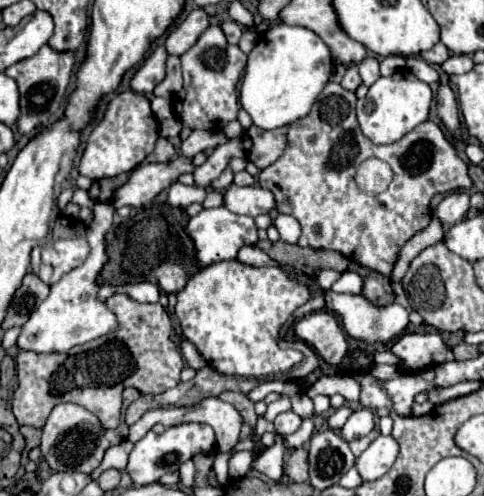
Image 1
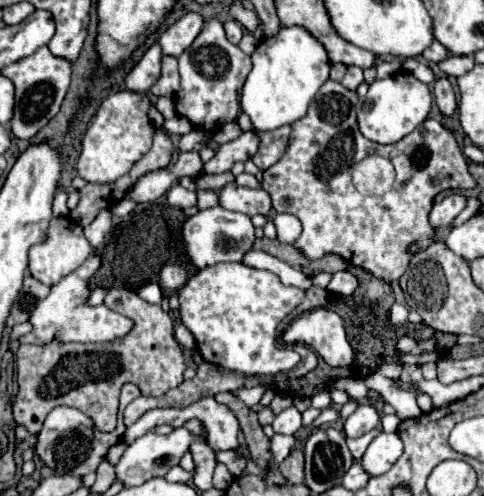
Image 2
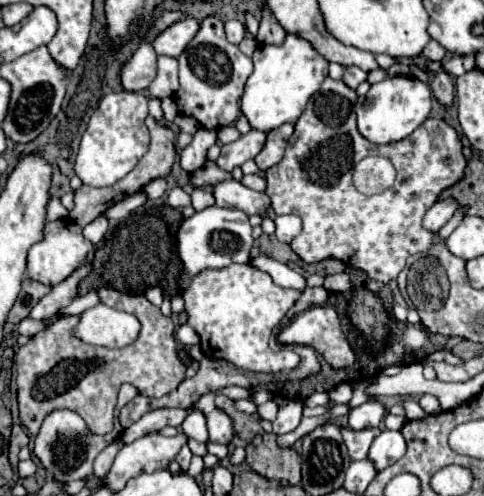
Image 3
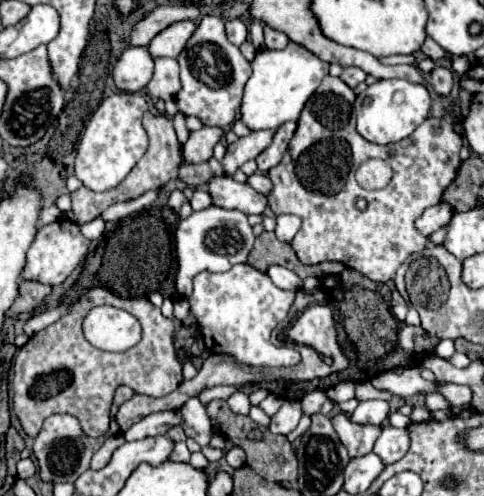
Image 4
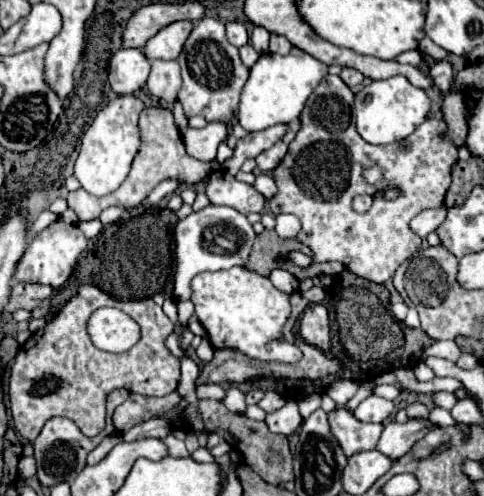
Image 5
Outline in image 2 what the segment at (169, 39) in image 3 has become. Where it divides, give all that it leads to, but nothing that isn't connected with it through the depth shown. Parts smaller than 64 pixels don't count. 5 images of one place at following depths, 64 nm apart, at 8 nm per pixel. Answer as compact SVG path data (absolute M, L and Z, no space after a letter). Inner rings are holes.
M190 12L184 18L180 18L178 22L174 22L158 38L162 54L170 54L170 56L178 58L194 42L194 38L200 34L202 24L204 24L204 20L196 12Z

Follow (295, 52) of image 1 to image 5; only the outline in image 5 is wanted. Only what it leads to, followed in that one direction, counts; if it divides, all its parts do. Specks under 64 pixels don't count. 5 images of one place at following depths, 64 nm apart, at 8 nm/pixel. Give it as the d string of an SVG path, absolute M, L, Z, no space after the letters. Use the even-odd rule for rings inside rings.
M292 48L288 56L278 54L262 54L260 60L252 66L250 78L244 84L240 106L238 106L238 122L246 132L266 130L280 122L292 122L300 116L308 96L318 86L318 82L328 74L328 66L316 60L314 56L302 52L300 48Z

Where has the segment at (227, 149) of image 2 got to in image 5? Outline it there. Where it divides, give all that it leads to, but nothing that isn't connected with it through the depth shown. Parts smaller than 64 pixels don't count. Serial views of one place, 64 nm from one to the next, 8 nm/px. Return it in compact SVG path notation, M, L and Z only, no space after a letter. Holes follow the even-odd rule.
M276 124L276 126L260 130L260 132L250 132L242 140L238 140L234 156L224 162L224 168L228 170L228 174L238 174L238 170L246 158L256 158L260 152L264 152L272 144L276 144L288 130L290 130L288 124Z

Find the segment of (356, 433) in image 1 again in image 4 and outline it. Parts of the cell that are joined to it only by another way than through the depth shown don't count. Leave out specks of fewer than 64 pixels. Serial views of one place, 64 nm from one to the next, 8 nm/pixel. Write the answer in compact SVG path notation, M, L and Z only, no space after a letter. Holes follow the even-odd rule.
M364 400L352 412L352 420L358 424L382 424L390 416L390 404L386 400Z

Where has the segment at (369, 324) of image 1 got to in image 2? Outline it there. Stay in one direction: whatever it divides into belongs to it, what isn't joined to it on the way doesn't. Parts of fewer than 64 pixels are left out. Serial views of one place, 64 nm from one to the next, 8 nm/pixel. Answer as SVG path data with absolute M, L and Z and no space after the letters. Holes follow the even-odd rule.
M394 304L392 310L390 310L390 322L394 326L398 326L398 324L404 324L406 318L408 318L408 308L406 306L400 306L400 304Z

